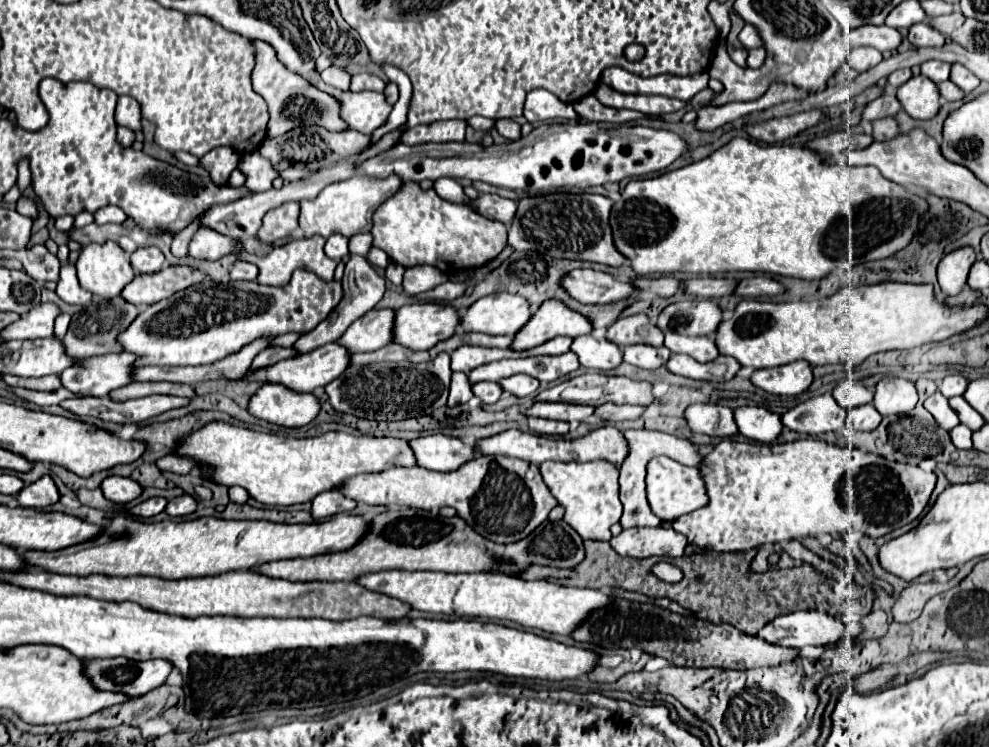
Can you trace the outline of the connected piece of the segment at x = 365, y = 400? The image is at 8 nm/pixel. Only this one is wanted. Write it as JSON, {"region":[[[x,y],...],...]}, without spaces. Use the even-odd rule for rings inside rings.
{"region":[[[440,353],[436,359],[428,363],[370,363],[370,365],[352,365],[348,367],[340,377],[336,377],[332,383],[328,383],[324,389],[330,397],[330,405],[340,413],[350,413],[362,419],[378,419],[378,421],[400,421],[408,417],[422,417],[430,415],[434,409],[446,405],[448,399],[448,385],[450,385],[450,355]]]}

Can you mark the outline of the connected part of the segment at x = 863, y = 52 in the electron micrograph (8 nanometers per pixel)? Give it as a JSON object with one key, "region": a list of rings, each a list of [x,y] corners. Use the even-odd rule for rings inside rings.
{"region":[[[854,47],[846,61],[850,67],[854,67],[856,71],[862,73],[862,71],[876,67],[882,61],[882,53],[876,51],[874,47]]]}

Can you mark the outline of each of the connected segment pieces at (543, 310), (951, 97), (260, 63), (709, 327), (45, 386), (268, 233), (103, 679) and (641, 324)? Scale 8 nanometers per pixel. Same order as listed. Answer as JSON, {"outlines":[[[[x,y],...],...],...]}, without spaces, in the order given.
{"outlines":[[[[546,299],[532,315],[532,319],[514,335],[510,349],[514,351],[532,349],[558,335],[576,339],[590,331],[592,331],[592,325],[584,315],[568,309],[564,303],[556,299]]],[[[952,81],[940,83],[940,85],[938,85],[938,91],[940,91],[940,95],[942,95],[944,99],[948,99],[948,101],[960,101],[960,99],[964,99],[964,91],[962,91],[958,85],[954,85]]],[[[250,39],[256,55],[256,65],[252,69],[252,87],[256,93],[260,93],[270,109],[270,123],[268,123],[268,137],[280,137],[288,133],[290,129],[304,127],[304,125],[318,125],[328,131],[344,131],[348,125],[344,123],[340,115],[340,101],[336,97],[320,91],[318,87],[312,87],[312,83],[306,83],[302,75],[296,75],[276,59],[276,51],[268,47],[268,43],[260,39]]],[[[692,299],[668,305],[658,317],[658,327],[680,335],[712,335],[720,321],[722,313],[714,301]]],[[[10,375],[10,387],[24,387],[24,389],[34,389],[34,391],[56,391],[60,387],[60,379],[56,379],[56,375],[28,377],[28,379]]],[[[290,201],[264,215],[262,227],[258,229],[258,239],[264,243],[276,243],[280,239],[292,237],[296,231],[298,231],[298,203]]],[[[114,657],[90,661],[86,665],[86,675],[100,691],[120,691],[130,697],[140,697],[150,689],[164,685],[172,669],[172,663],[166,659],[132,661],[126,657]]],[[[632,315],[632,317],[622,317],[614,325],[608,327],[606,339],[616,343],[618,347],[628,347],[628,345],[652,345],[660,347],[662,345],[662,331],[650,323],[646,315]]]]}

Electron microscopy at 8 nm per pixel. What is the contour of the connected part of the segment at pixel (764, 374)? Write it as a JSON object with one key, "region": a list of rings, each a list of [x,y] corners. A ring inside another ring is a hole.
{"region":[[[794,361],[782,367],[758,369],[750,379],[756,387],[774,395],[798,395],[810,387],[814,373],[810,363]]]}

